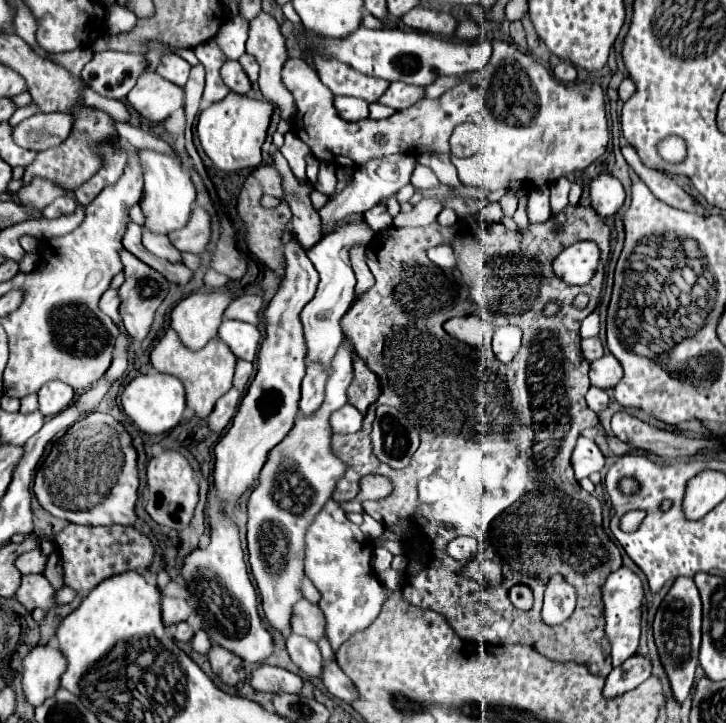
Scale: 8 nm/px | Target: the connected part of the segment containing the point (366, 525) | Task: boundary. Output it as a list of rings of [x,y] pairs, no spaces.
[[[363,514],[363,523],[360,525],[360,529],[362,529],[362,533],[370,539],[370,541],[374,541],[374,539],[378,539],[380,535],[382,535],[382,531],[384,531],[384,526],[370,517],[368,514]]]

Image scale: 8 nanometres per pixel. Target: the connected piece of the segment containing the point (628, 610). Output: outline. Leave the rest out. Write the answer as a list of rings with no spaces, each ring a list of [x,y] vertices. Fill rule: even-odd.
[[[620,567],[614,571],[602,589],[604,599],[604,617],[606,617],[606,633],[612,643],[612,665],[622,665],[624,659],[632,657],[638,649],[640,639],[640,623],[642,623],[642,601],[644,601],[644,585],[640,577],[628,567]]]

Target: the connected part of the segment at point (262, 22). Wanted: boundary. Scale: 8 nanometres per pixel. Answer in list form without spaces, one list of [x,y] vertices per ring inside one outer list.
[[[262,11],[256,19],[250,21],[250,35],[248,35],[248,41],[246,41],[246,51],[258,59],[258,65],[260,65],[258,85],[260,85],[260,91],[262,91],[264,99],[280,109],[282,119],[294,117],[296,115],[296,105],[294,105],[292,93],[284,87],[282,75],[280,75],[282,73],[282,65],[288,59],[288,55],[286,55],[286,41],[284,41],[284,37],[280,33],[280,27],[278,27],[278,23],[276,23],[276,19],[272,15]]]

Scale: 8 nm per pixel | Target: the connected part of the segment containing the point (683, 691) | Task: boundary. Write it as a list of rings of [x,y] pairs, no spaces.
[[[676,577],[674,585],[670,587],[668,595],[662,599],[658,607],[654,619],[654,639],[678,703],[684,703],[694,683],[694,671],[698,667],[698,651],[700,651],[700,623],[702,623],[702,603],[694,579]]]

